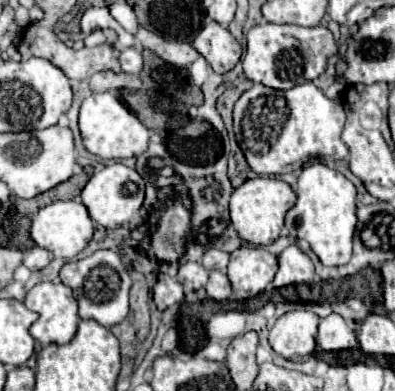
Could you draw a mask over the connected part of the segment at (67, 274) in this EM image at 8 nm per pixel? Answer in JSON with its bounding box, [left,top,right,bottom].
[60,251,132,327]

